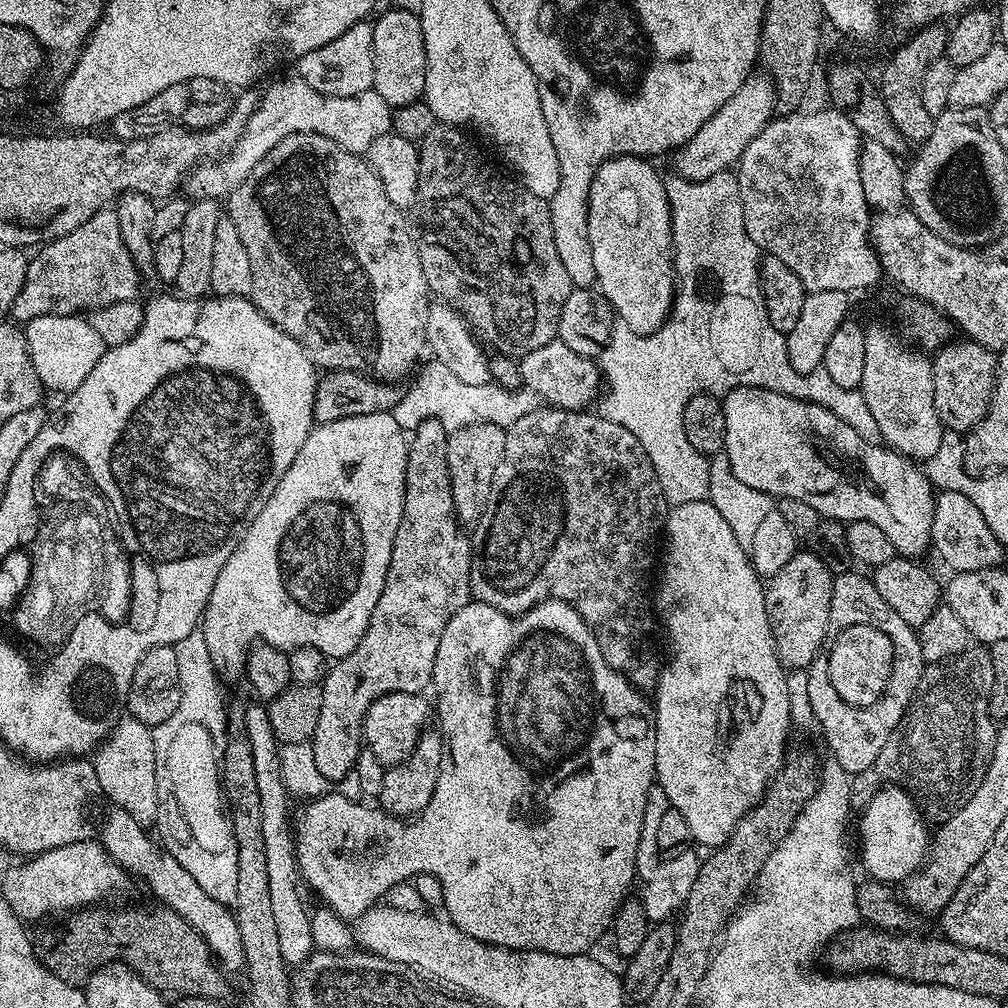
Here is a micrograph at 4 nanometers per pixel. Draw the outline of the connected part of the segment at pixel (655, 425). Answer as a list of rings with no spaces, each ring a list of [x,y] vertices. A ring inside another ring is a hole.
[[[735,171],[719,172],[705,180],[687,180],[686,177],[675,174],[669,176],[670,178],[667,177],[664,180],[664,189],[668,195],[670,210],[672,211],[672,267],[678,285],[676,295],[672,301],[672,310],[668,313],[666,323],[654,334],[639,336],[629,328],[623,326],[613,327],[612,336],[598,357],[598,367],[602,373],[603,383],[606,385],[606,391],[598,400],[598,405],[600,404],[600,408],[598,407],[599,415],[604,416],[610,422],[618,422],[618,426],[626,426],[626,430],[630,430],[630,434],[634,434],[634,438],[638,438],[638,442],[642,442],[642,450],[646,450],[646,454],[654,466],[654,474],[658,474],[658,482],[662,486],[664,499],[672,506],[708,499],[708,491],[710,490],[709,457],[703,456],[698,450],[694,450],[694,446],[690,446],[690,441],[686,439],[686,430],[682,426],[682,414],[686,410],[686,402],[690,402],[690,398],[694,398],[703,392],[723,394],[735,388],[761,388],[762,390],[770,390],[774,394],[786,394],[790,398],[809,400],[815,404],[826,406],[826,410],[830,410],[830,414],[838,414],[838,418],[842,418],[842,422],[846,422],[846,426],[852,427],[860,437],[866,438],[866,442],[879,441],[878,422],[874,422],[874,414],[870,414],[870,406],[866,406],[863,391],[860,388],[837,386],[830,379],[830,374],[826,374],[826,370],[822,366],[814,369],[813,372],[799,372],[792,365],[792,355],[788,353],[788,342],[785,333],[774,330],[774,326],[770,326],[770,318],[764,305],[764,295],[760,289],[762,253],[754,242],[754,238],[750,238],[750,234],[746,234],[742,202],[740,201],[740,187],[736,181]]]

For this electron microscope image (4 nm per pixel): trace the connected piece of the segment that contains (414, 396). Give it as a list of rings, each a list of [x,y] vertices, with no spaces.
[[[433,359],[419,369],[416,382],[401,395],[400,400],[392,408],[392,417],[398,426],[402,426],[405,434],[416,431],[416,427],[427,420],[442,422],[446,431],[453,432],[462,426],[474,426],[474,422],[490,422],[494,426],[507,429],[518,418],[530,414],[535,408],[541,407],[542,401],[534,390],[525,388],[503,388],[497,384],[473,386],[466,382],[458,382],[458,377],[442,362]]]

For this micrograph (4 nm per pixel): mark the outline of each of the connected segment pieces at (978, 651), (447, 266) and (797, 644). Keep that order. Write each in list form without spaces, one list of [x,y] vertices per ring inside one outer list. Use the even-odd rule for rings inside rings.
[[[969,646],[953,660],[927,665],[920,673],[916,695],[912,697],[908,711],[900,725],[890,734],[886,746],[882,746],[882,754],[878,754],[875,775],[880,775],[889,785],[903,788],[915,799],[929,821],[943,822],[962,810],[962,806],[970,802],[974,790],[978,790],[990,766],[998,731],[997,721],[990,714],[993,686],[994,662],[990,660],[988,648],[984,646]]]
[[[437,122],[430,130],[430,134],[426,134],[423,140],[419,141],[420,181],[418,182],[416,201],[413,202],[410,209],[410,220],[414,225],[416,237],[416,249],[420,255],[422,270],[426,274],[429,293],[433,297],[439,298],[443,303],[452,305],[464,317],[473,333],[489,349],[493,348],[491,350],[493,353],[519,358],[530,354],[530,350],[538,350],[538,346],[546,346],[552,340],[557,339],[559,314],[562,312],[562,306],[566,303],[566,298],[569,298],[573,290],[570,274],[566,274],[566,269],[562,267],[562,261],[558,258],[558,250],[554,247],[554,226],[550,222],[549,201],[538,198],[538,194],[530,194],[530,190],[526,190],[523,184],[515,179],[512,179],[513,181],[507,180],[502,173],[495,172],[480,157],[479,150],[460,132],[463,131],[459,127]]]
[[[797,550],[794,558],[778,570],[767,581],[764,590],[764,605],[768,621],[772,627],[772,637],[776,643],[776,653],[781,665],[788,670],[804,670],[811,665],[820,653],[821,648],[825,647],[827,636],[830,636],[828,623],[830,622],[830,598],[832,597],[832,581],[834,574],[824,565],[822,558],[818,558],[811,550]]]

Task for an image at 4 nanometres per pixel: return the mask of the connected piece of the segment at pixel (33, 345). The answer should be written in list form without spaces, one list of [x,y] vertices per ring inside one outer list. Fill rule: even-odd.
[[[83,315],[74,316],[39,316],[27,321],[22,331],[28,343],[28,353],[34,362],[34,370],[41,384],[49,393],[67,394],[78,390],[86,382],[86,374],[98,366],[104,357],[106,346],[94,330],[91,319]]]

